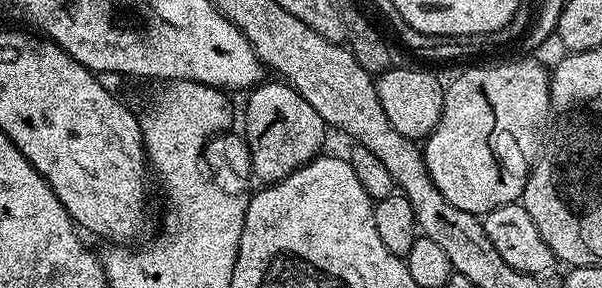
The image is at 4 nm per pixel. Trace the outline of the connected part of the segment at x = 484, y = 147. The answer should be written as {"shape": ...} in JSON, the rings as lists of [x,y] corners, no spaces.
{"shape":[[[518,59],[515,63],[470,67],[460,72],[451,83],[445,84],[442,116],[434,126],[434,132],[424,140],[426,168],[436,189],[440,189],[456,209],[464,209],[479,217],[497,207],[519,202],[540,154],[538,134],[542,126],[544,131],[550,118],[550,75],[536,60]]]}

